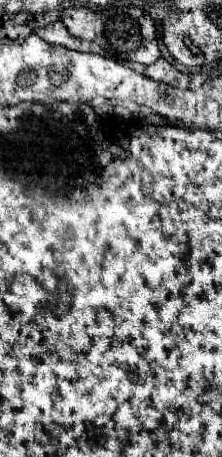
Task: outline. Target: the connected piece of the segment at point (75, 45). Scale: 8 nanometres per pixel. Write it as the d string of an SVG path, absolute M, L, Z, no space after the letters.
M56 21L52 25L46 25L46 27L38 27L34 29L44 41L52 43L52 45L62 45L62 47L68 47L68 49L76 49L76 51L96 51L96 45L92 43L86 43L86 41L80 41L76 37L72 37L68 33L68 29Z

